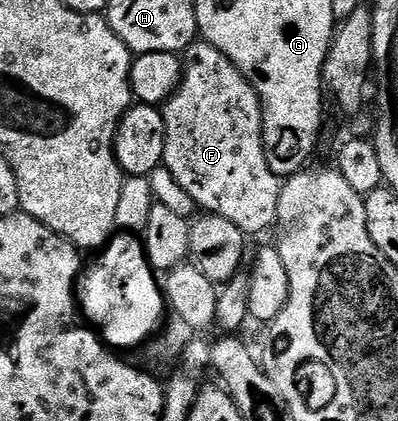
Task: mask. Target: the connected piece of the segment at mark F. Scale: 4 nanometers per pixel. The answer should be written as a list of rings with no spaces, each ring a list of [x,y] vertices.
[[[203,41],[193,43],[186,52],[186,66],[183,68],[183,79],[180,82],[180,86],[163,104],[162,112],[165,121],[165,155],[162,165],[166,169],[170,169],[170,173],[174,173],[174,181],[178,181],[178,185],[182,185],[182,189],[186,189],[186,193],[190,193],[190,197],[194,197],[197,208],[203,209],[210,215],[226,217],[226,221],[232,221],[234,225],[238,225],[238,229],[242,229],[245,236],[248,237],[258,234],[259,231],[266,230],[271,223],[273,226],[277,222],[276,214],[280,208],[282,179],[281,176],[272,172],[270,165],[266,161],[264,110],[260,108],[260,98],[256,95],[256,90],[248,84],[244,74],[225,55],[218,53],[218,49],[214,49]]]

